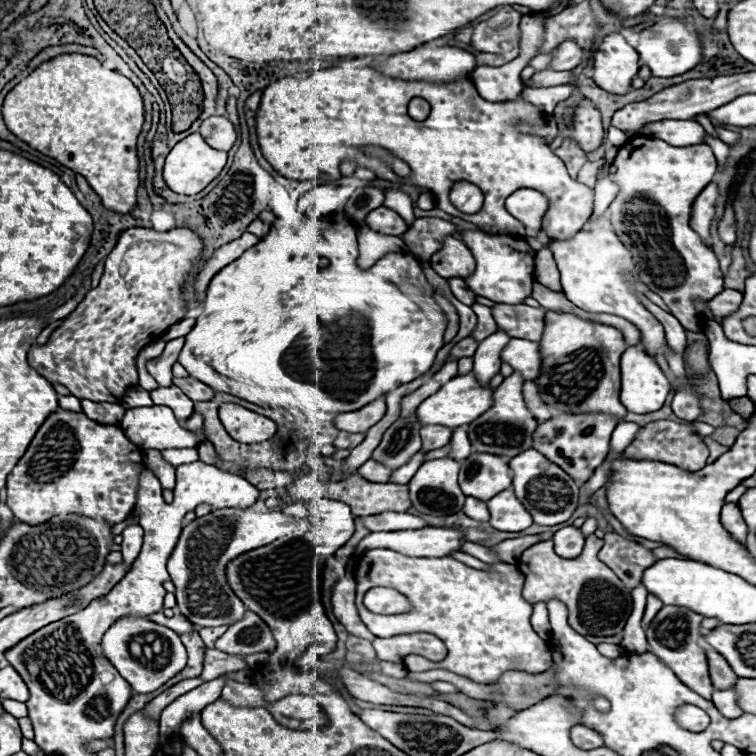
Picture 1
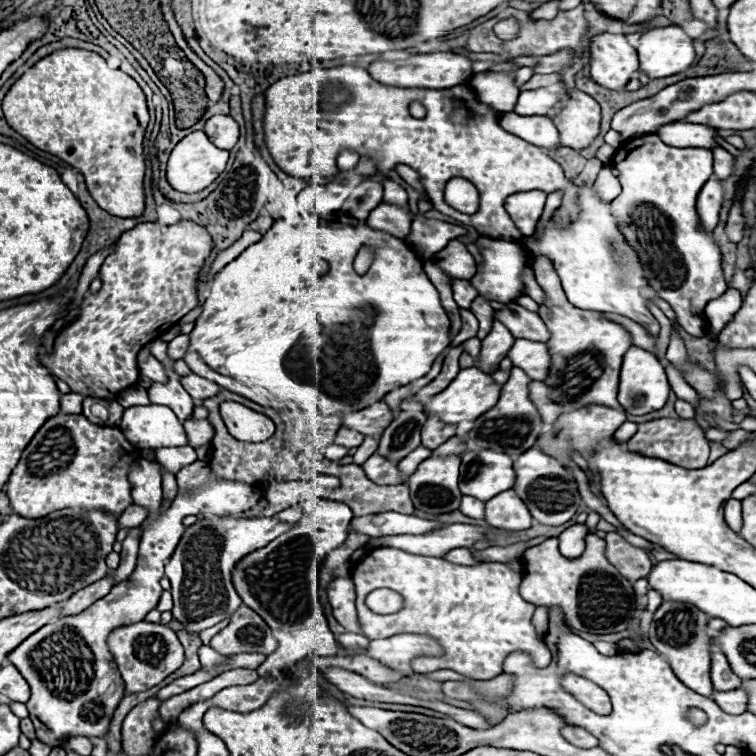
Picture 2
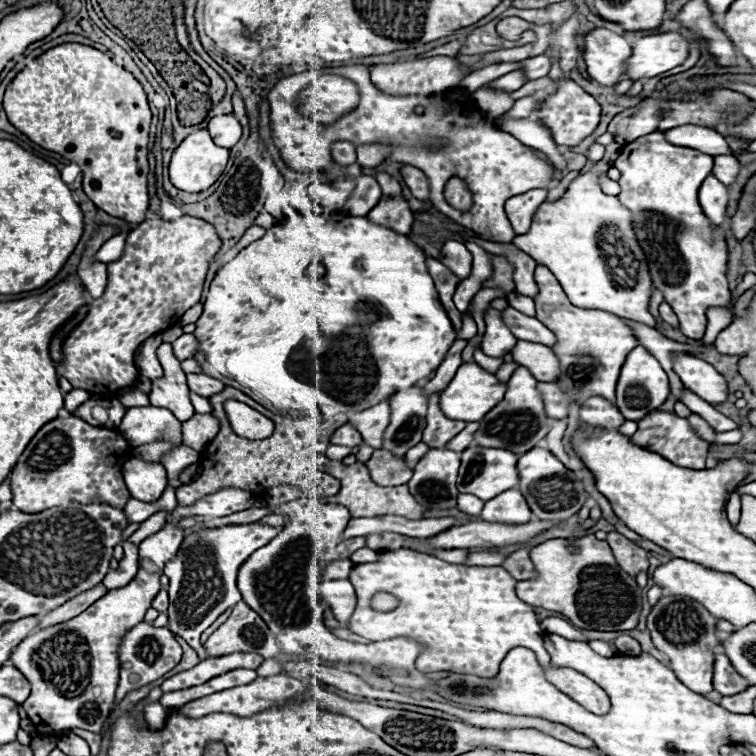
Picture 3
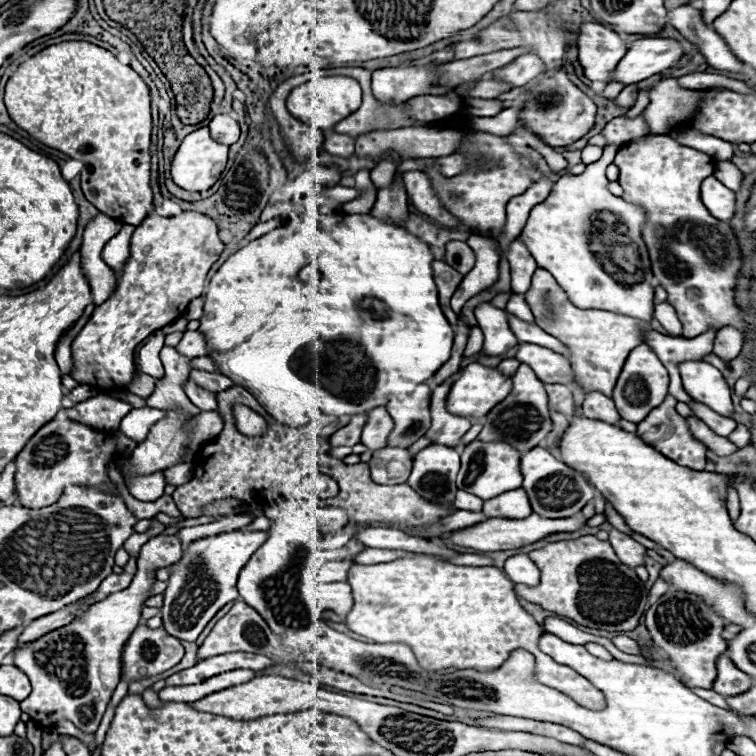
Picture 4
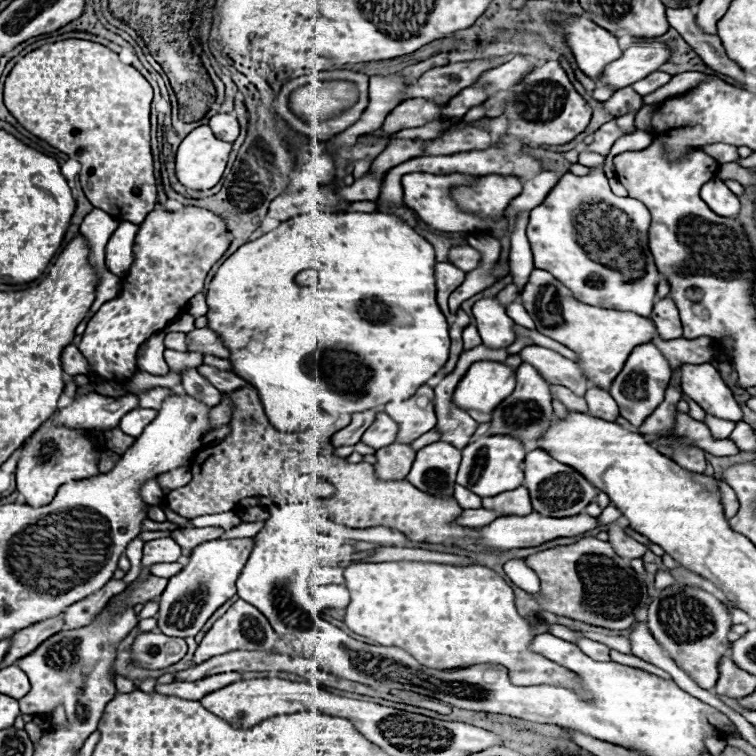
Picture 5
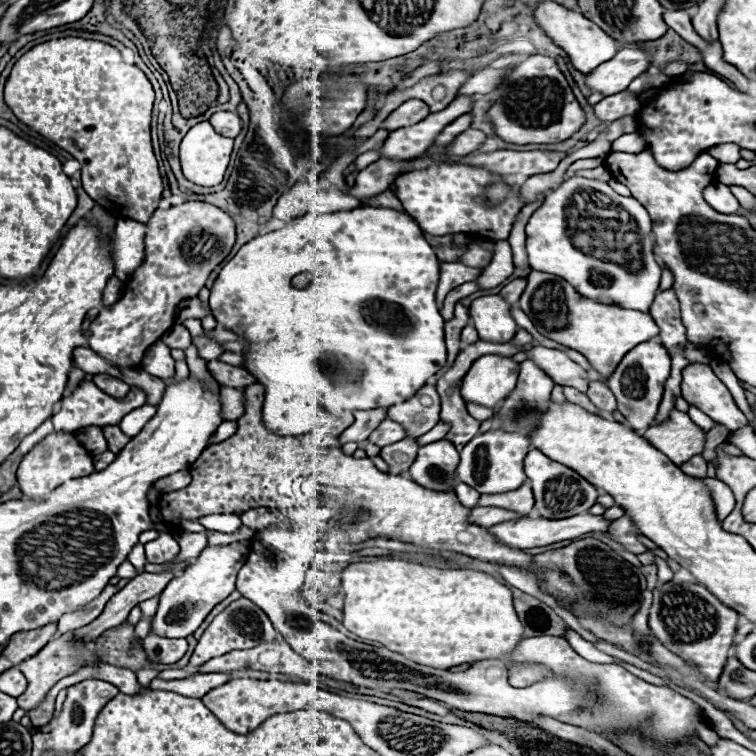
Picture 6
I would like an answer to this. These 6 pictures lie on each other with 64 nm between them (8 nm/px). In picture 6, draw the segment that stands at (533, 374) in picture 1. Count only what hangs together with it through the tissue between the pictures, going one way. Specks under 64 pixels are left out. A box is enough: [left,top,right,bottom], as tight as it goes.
[526,346,588,392]

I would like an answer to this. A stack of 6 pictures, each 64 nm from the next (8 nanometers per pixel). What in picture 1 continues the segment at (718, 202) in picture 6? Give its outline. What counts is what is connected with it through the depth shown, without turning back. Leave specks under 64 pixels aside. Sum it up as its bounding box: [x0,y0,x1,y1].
[690,184,718,244]

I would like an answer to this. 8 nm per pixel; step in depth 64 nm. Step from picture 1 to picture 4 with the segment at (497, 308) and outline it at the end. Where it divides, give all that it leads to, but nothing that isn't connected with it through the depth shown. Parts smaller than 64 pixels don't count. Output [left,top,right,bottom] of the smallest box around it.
[508,314,568,354]

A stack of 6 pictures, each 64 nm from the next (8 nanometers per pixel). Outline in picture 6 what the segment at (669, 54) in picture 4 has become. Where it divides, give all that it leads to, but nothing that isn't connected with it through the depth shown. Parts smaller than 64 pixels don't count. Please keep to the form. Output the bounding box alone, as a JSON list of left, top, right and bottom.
[586,48,652,96]

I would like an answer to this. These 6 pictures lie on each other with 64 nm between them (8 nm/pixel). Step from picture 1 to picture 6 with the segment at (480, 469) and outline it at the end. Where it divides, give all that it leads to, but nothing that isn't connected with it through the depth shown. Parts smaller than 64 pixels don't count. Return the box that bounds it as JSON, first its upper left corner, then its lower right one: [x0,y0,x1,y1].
[458,430,528,494]

